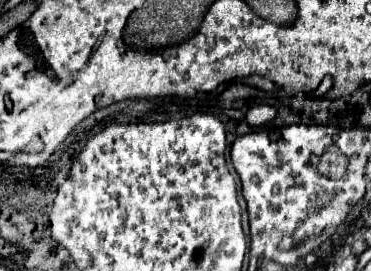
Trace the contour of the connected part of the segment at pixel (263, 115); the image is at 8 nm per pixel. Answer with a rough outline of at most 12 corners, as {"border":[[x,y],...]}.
{"border":[[252,106],[246,114],[250,126],[264,126],[276,116],[274,106]]}

